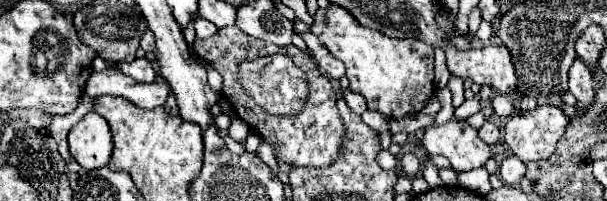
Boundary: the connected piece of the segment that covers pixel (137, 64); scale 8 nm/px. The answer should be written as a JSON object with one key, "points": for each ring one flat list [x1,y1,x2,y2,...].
{"points":[[136,58,130,64,116,64,116,66,122,70,122,74,134,78,136,82,144,82,144,84,154,82,154,68,146,58]]}

